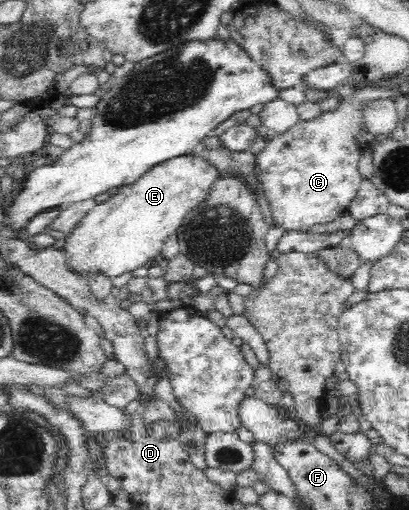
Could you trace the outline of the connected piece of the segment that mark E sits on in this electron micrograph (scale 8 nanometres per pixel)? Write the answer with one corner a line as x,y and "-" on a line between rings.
189,154
176,156
156,164
133,184
119,188
117,194
93,207
78,225
60,242
60,248
65,253
65,263
70,271
88,281
93,275
117,278
129,274
137,268
145,267
149,260
156,260
162,253
165,242
177,232
185,216
205,202
213,184
219,180
220,172
216,166
203,158

